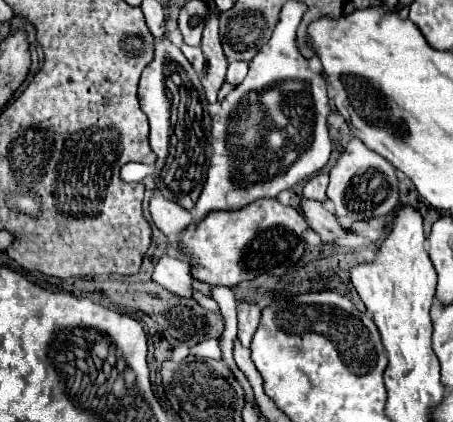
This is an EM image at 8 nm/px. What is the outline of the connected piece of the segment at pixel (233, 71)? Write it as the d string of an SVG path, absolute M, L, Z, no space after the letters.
M231 62L229 68L227 68L227 76L225 76L225 82L237 86L241 84L241 80L247 76L247 64L245 62Z

